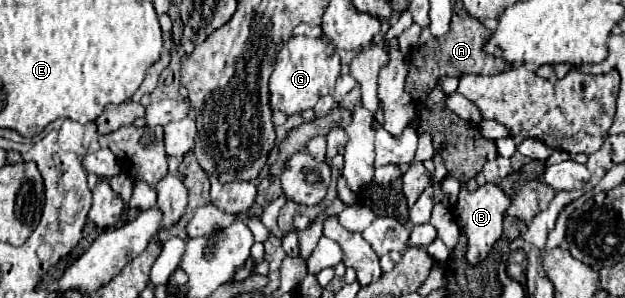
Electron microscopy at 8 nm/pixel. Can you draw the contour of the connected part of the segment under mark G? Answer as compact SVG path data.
M291 37L279 51L275 65L273 65L273 73L269 77L269 101L271 101L271 109L273 111L283 111L287 115L295 115L295 113L303 113L305 109L313 109L315 103L319 101L319 97L323 95L331 95L335 81L339 77L339 55L337 49L331 41L327 39L313 39L313 37Z

